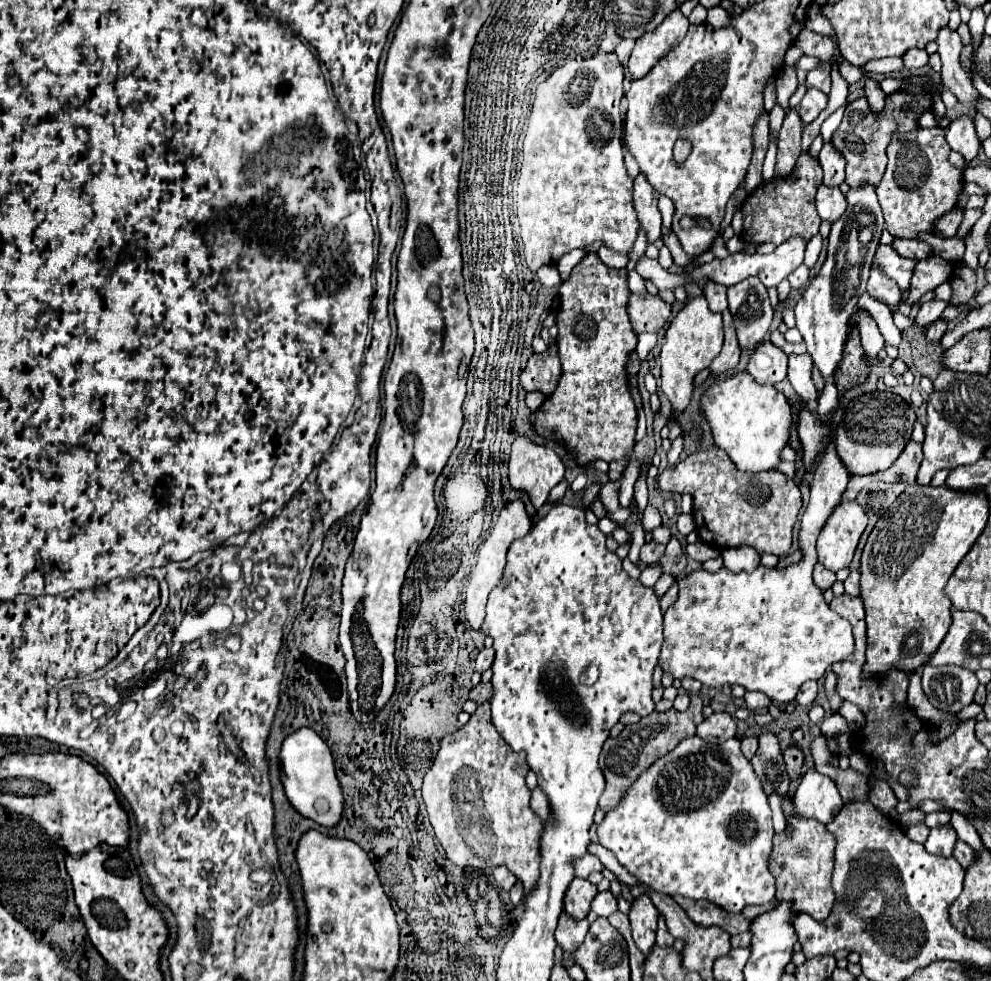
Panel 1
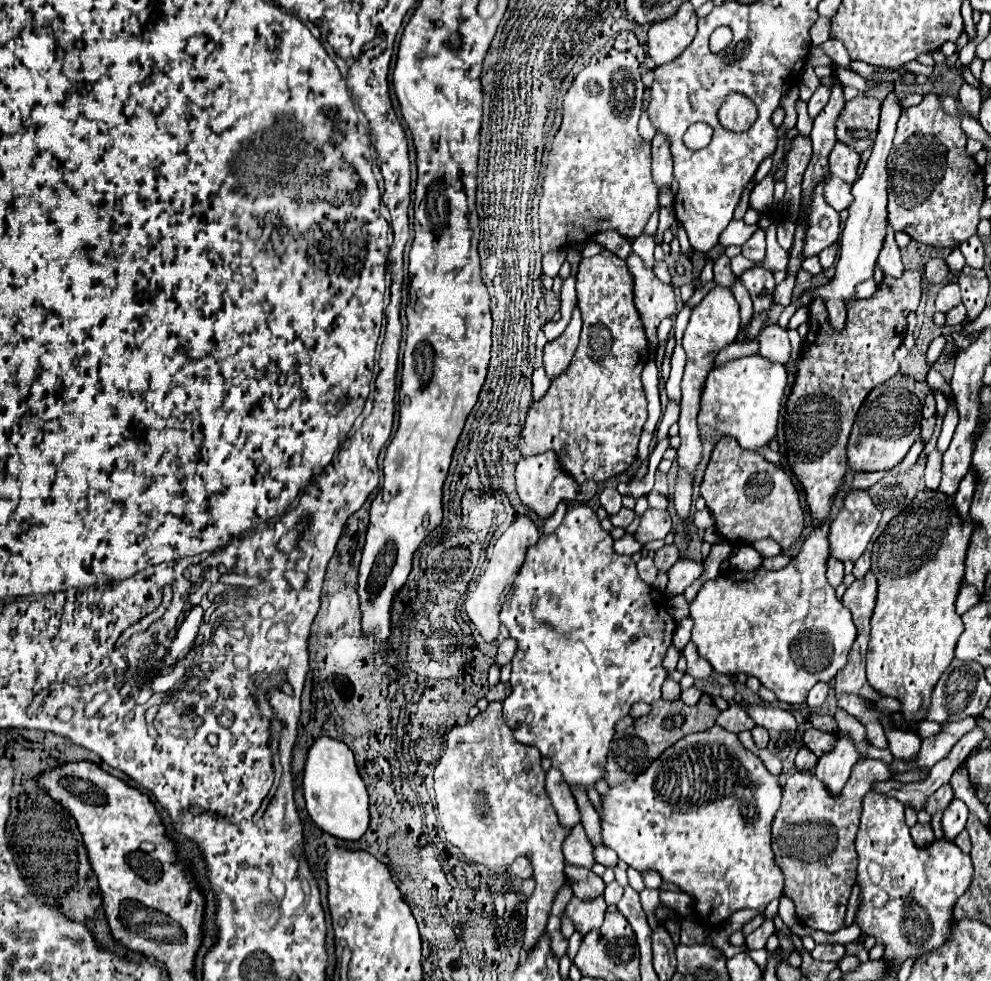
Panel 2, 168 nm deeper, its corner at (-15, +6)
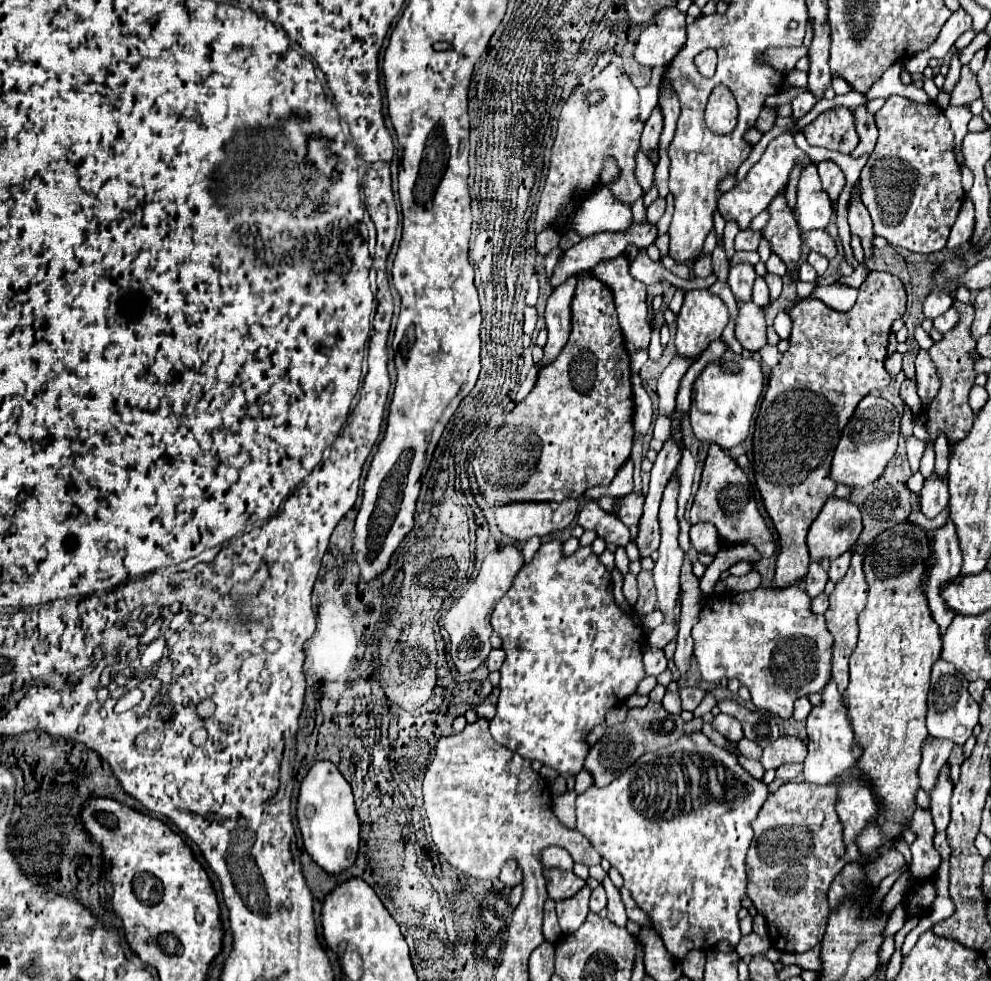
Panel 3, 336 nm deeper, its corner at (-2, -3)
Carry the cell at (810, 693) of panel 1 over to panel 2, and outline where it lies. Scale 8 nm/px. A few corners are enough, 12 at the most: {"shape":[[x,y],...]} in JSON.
{"shape":[[828,683],[814,685],[808,693],[808,705],[818,707],[826,701]]}

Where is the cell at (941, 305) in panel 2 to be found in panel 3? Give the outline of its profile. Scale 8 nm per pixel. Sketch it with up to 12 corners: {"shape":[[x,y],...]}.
{"shape":[[941,290],[927,294],[925,318],[937,318],[951,308],[951,296]]}

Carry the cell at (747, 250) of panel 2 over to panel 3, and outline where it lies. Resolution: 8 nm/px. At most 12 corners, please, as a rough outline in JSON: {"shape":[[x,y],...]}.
{"shape":[[757,276],[752,301],[759,307],[769,303],[765,279]]}

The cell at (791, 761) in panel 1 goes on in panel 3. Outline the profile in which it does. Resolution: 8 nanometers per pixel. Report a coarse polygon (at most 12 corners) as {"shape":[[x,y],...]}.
{"shape":[[783,764],[777,768],[779,780],[797,780],[803,764]]}

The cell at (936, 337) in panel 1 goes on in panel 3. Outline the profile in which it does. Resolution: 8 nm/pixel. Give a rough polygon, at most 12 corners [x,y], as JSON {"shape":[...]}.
{"shape":[[955,308],[933,320],[933,326],[939,332],[949,332],[959,314]]}

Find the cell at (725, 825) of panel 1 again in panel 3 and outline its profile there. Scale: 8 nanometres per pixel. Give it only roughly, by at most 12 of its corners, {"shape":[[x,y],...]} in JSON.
{"shape":[[703,732],[577,796],[667,950],[739,942],[769,796]]}

